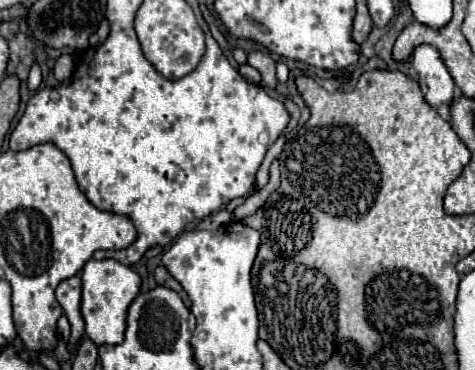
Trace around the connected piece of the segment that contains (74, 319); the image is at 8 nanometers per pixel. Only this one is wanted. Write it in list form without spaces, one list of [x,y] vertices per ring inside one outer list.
[[[80,275],[64,279],[58,289],[56,289],[56,301],[62,305],[70,325],[72,325],[72,335],[68,341],[68,351],[74,351],[76,345],[84,337],[84,321],[80,315],[80,299],[82,299],[82,285],[80,285]]]

